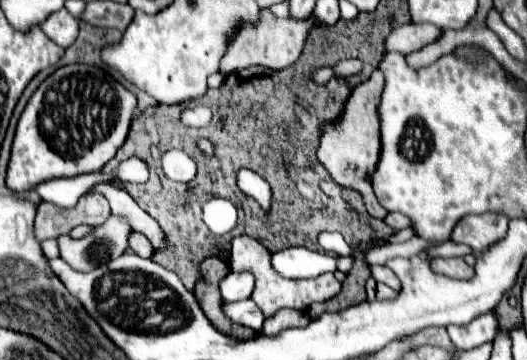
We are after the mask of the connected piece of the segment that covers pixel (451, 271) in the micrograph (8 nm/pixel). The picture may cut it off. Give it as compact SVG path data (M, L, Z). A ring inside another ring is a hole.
M459 256L459 258L435 258L431 262L431 270L435 274L443 274L449 278L473 278L475 270Z

